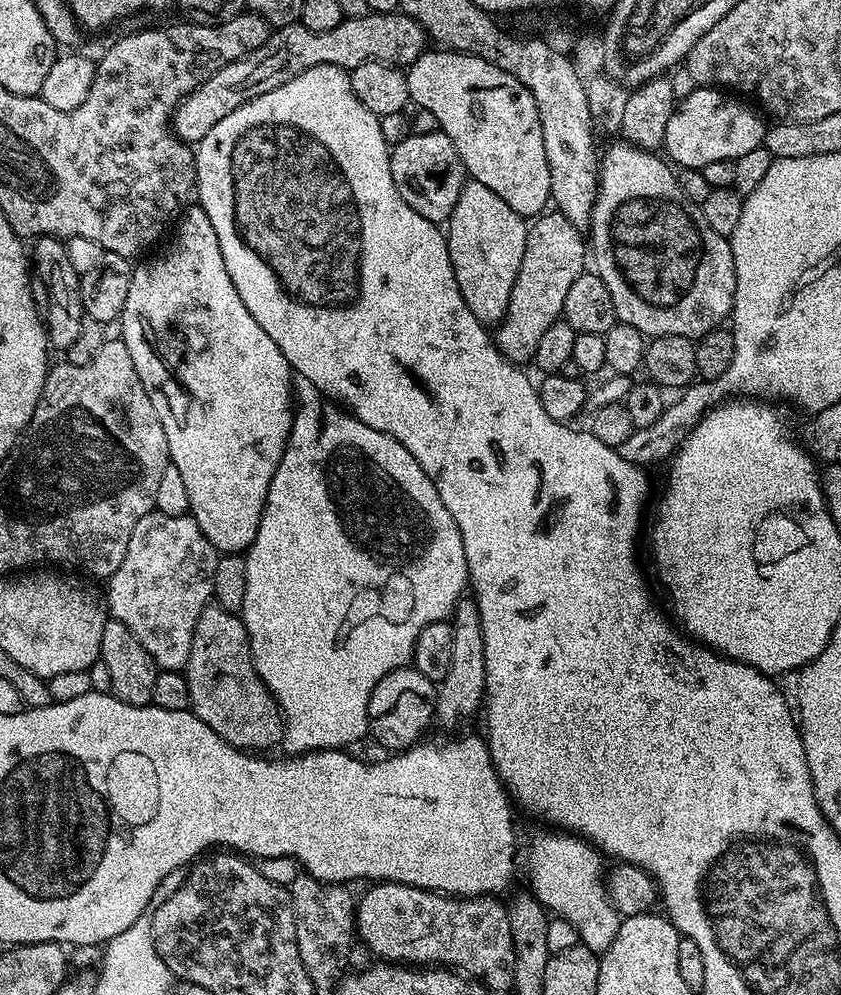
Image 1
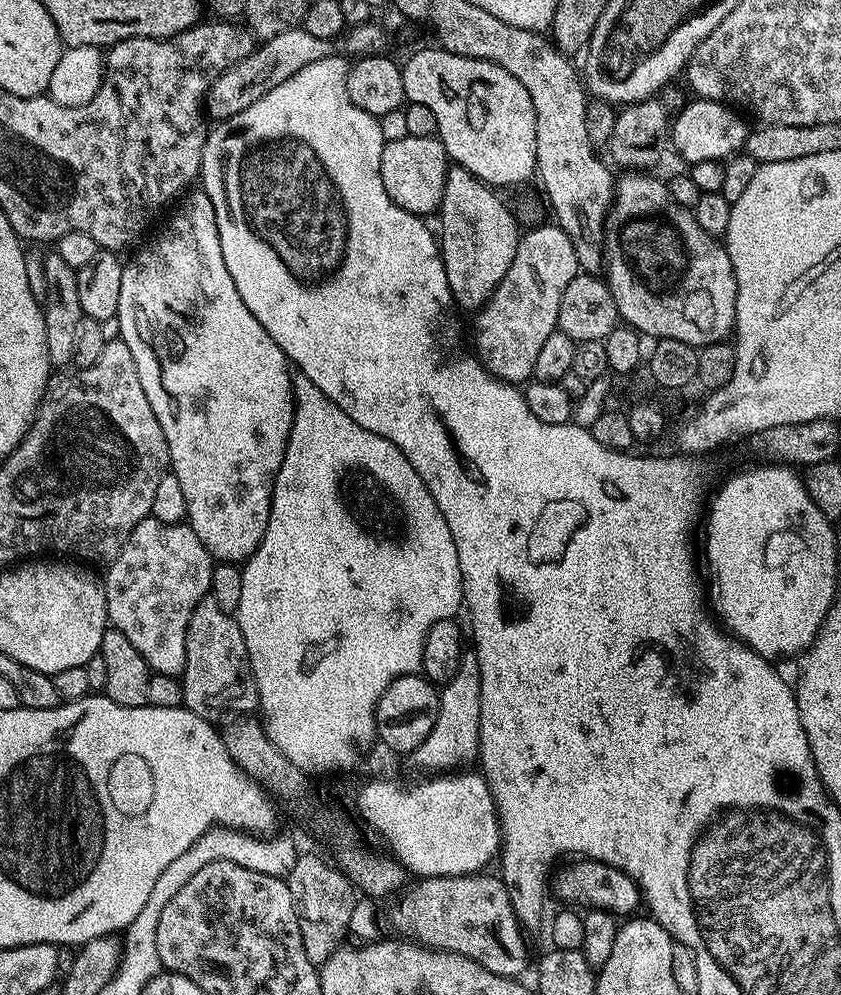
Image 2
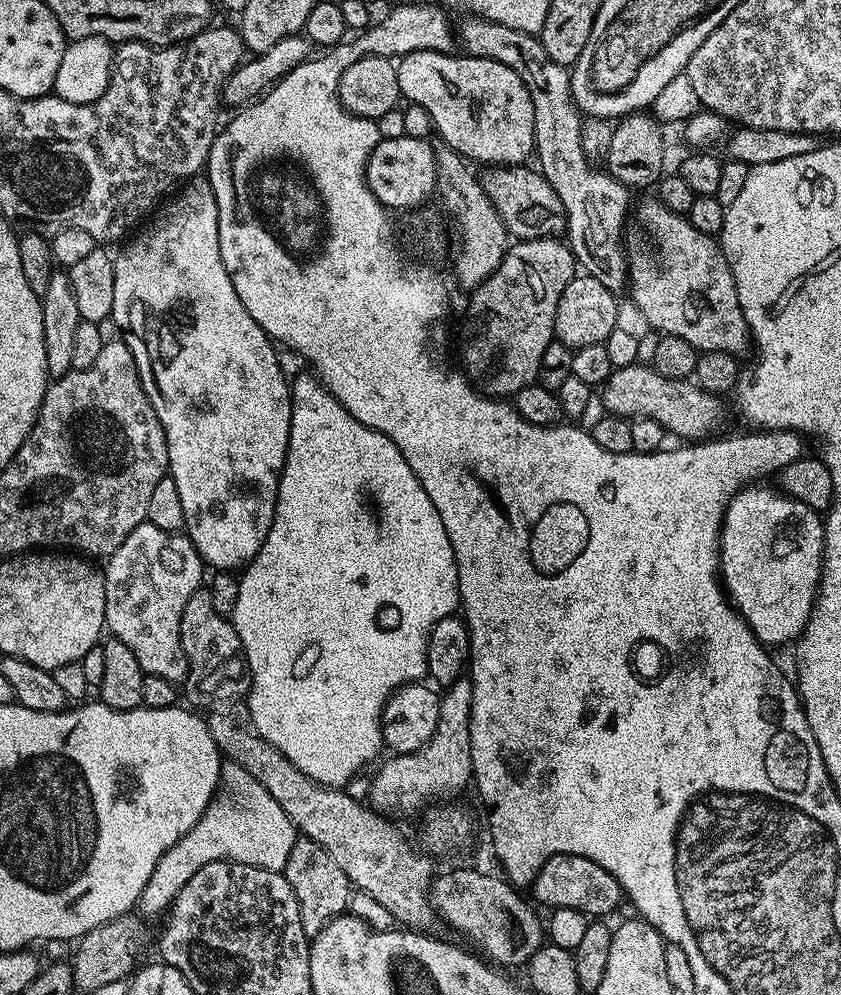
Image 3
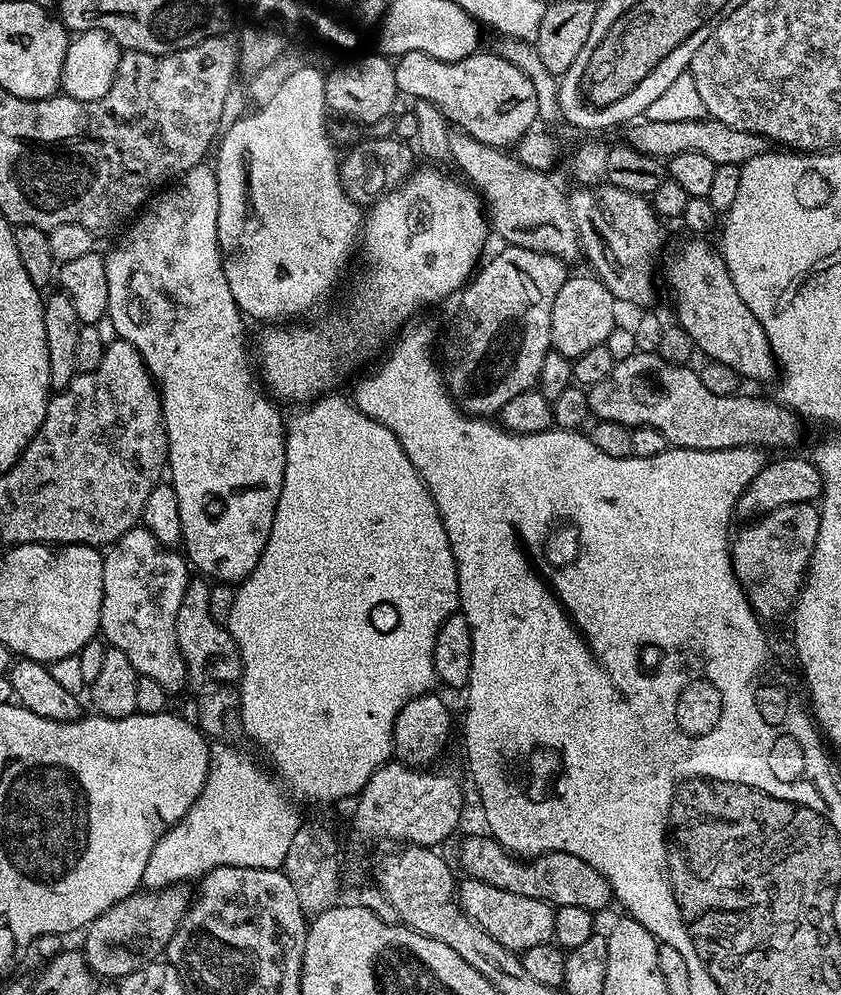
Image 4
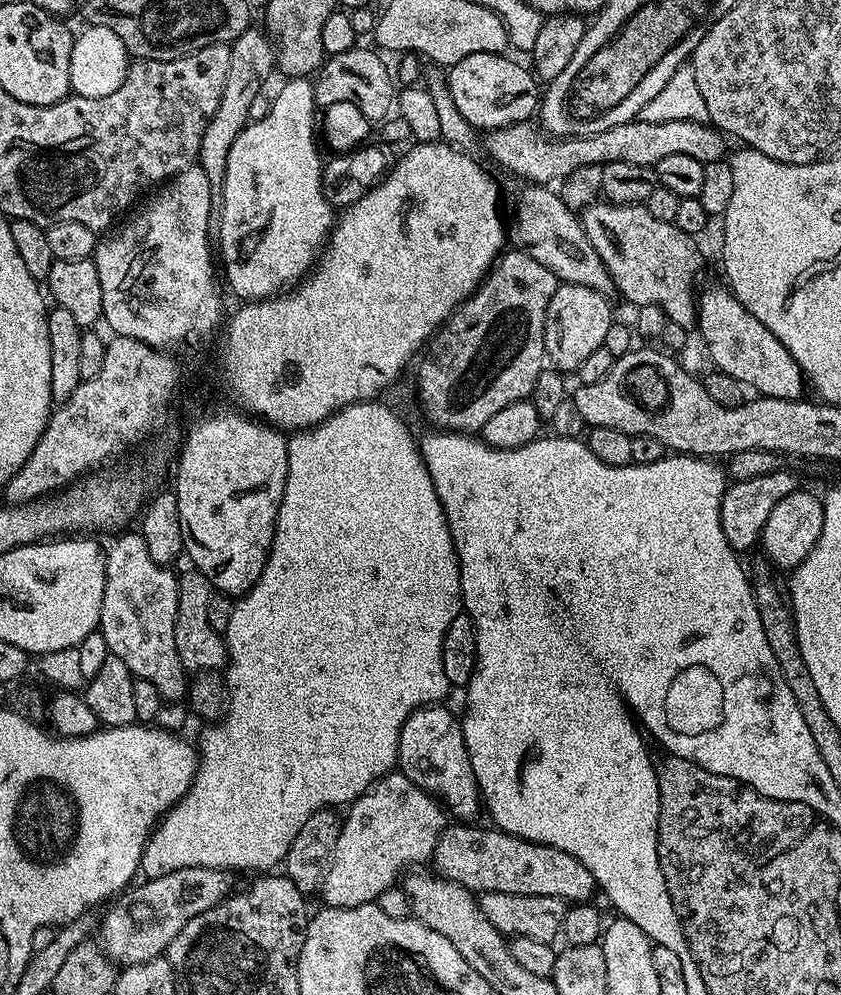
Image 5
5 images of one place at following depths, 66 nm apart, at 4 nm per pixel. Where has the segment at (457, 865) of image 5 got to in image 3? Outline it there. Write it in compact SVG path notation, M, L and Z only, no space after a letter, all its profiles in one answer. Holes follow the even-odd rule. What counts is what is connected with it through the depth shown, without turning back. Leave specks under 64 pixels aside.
M558 854L550 857L540 868L536 881L530 886L530 892L536 895L537 905L545 904L545 909L565 908L578 910L589 918L608 918L625 899L620 889L618 878L610 874L610 870L602 870L598 862L590 862L590 858L582 858L578 854Z

